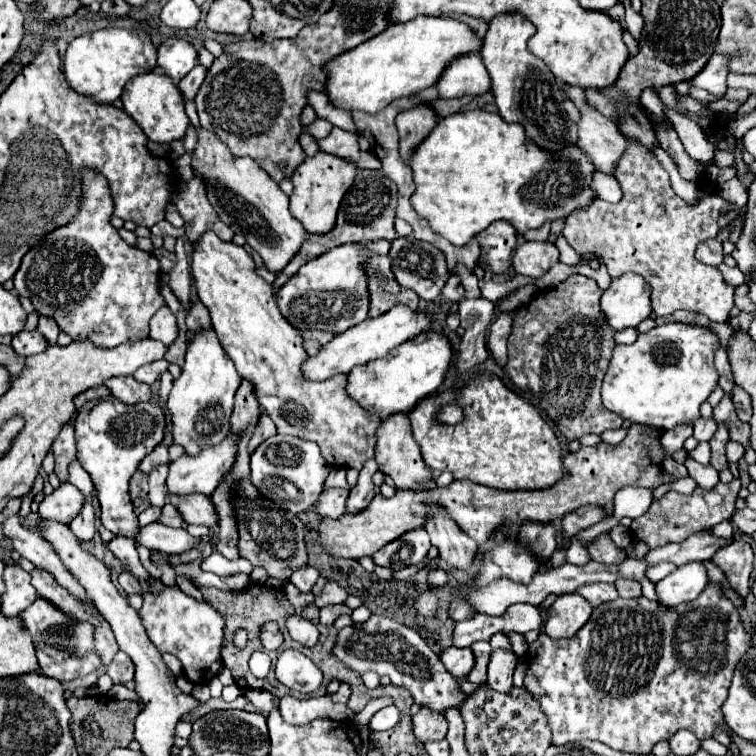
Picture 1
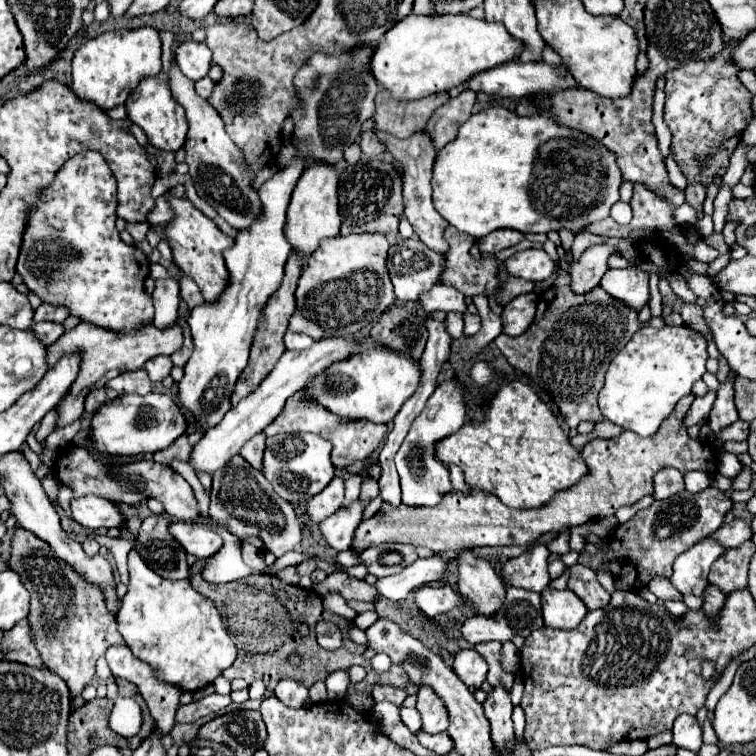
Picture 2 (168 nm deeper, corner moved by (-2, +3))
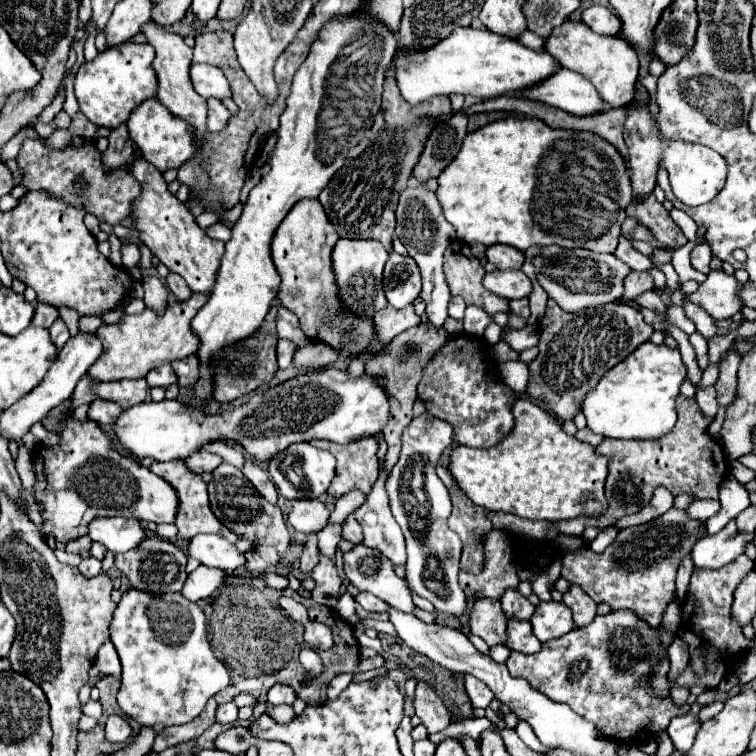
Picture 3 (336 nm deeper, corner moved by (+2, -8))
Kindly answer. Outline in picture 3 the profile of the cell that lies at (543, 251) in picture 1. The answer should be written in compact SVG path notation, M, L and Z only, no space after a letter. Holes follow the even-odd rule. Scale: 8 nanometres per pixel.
M496 269L492 273L486 273L484 287L506 299L520 299L532 293L532 281L522 269L508 269L508 271Z

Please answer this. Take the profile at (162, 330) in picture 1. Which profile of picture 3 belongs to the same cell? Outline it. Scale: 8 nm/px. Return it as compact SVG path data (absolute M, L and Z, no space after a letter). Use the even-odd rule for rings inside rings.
M144 277L144 303L156 315L162 315L168 305L168 291L158 277Z

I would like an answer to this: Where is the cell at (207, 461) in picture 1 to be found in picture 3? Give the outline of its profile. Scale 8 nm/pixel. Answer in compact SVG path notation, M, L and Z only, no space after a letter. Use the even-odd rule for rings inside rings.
M324 367L256 393L248 403L228 407L214 417L178 401L144 401L120 413L120 419L114 423L114 433L120 439L120 445L138 459L186 459L208 441L232 439L244 445L254 461L266 461L290 443L310 441L314 437L334 443L350 443L378 435L388 423L388 415L390 399L376 379L366 373L352 379L346 371Z

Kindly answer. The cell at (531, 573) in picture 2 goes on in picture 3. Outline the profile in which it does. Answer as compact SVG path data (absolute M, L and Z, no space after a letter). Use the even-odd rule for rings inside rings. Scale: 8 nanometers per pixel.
M508 587L504 591L504 595L500 597L500 603L502 603L502 609L508 617L516 617L516 619L530 619L532 617L532 611L536 609L524 595L520 595L518 589L514 587Z

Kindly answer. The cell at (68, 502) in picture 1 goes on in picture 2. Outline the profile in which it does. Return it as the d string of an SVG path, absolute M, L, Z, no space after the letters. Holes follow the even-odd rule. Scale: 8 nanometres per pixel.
M84 496L72 500L72 516L78 524L98 530L98 528L122 528L126 522L120 508L104 498L98 496Z

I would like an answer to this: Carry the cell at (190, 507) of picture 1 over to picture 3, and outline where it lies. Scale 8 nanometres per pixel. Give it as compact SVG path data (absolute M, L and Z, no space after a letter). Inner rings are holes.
M68 401L48 413L42 425L56 431L62 441L56 447L38 447L34 451L36 471L36 497L40 499L44 513L44 533L54 535L60 543L82 537L88 533L88 523L94 517L132 517L138 521L174 523L176 509L180 507L176 489L144 469L138 461L122 457L112 449L106 433L90 419L76 423L72 417L62 425Z

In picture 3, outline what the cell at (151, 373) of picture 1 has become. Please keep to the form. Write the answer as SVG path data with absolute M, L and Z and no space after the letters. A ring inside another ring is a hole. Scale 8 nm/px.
M162 365L162 367L152 369L146 375L146 381L148 381L148 387L168 387L168 385L176 383L176 373L172 371L170 365Z

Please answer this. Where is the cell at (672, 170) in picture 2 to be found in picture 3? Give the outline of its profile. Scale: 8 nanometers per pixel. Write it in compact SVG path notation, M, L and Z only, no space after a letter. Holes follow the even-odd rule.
M673 208L670 211L670 216L672 217L672 219L674 219L674 222L680 227L688 241L694 241L696 239L698 226L689 215L687 215L682 210Z

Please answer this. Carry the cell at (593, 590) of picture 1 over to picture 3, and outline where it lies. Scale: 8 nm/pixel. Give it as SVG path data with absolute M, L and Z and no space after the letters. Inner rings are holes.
M570 585L570 589L562 595L562 601L572 609L576 627L584 627L592 623L594 617L598 615L594 599L580 585Z

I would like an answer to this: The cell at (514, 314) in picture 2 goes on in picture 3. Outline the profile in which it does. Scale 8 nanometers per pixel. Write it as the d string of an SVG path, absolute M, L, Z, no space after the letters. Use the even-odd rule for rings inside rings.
M512 299L510 301L510 313L512 315L518 315L522 319L528 319L530 317L530 305L528 305L528 299Z

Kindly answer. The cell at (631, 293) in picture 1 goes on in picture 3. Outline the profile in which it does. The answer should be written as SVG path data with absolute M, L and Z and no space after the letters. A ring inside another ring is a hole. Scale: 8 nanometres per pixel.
M630 271L624 279L624 293L622 293L622 301L630 303L634 301L638 295L650 291L654 287L654 281L648 273L638 273L638 271Z

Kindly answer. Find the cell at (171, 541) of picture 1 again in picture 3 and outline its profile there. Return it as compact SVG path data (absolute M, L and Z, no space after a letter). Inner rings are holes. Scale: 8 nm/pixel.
M220 535L192 537L188 541L186 553L188 553L188 557L196 559L198 563L202 563L206 567L218 567L228 573L232 573L236 567L240 567L246 561L244 555L238 553L234 543L230 543L228 539L224 539Z

